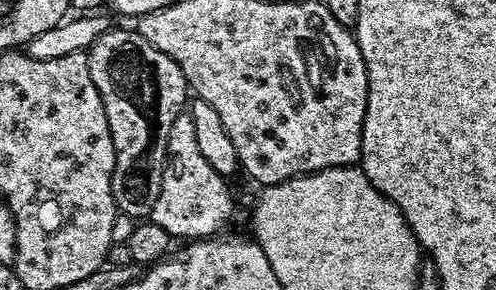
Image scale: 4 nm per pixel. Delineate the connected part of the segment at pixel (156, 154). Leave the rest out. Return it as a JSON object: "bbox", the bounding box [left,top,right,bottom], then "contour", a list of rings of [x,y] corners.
{"bbox":[88,27,188,218],"contour":[[[111,27],[92,47],[90,47],[90,49],[88,49],[88,55],[90,57],[92,82],[96,82],[96,90],[104,102],[104,114],[108,118],[108,130],[112,134],[112,146],[114,147],[112,194],[114,195],[114,205],[118,207],[121,215],[133,216],[135,218],[149,217],[152,206],[156,206],[156,198],[160,198],[160,182],[162,181],[162,172],[166,168],[166,147],[168,146],[168,134],[172,134],[172,122],[176,122],[176,118],[183,112],[188,104],[188,85],[186,79],[180,70],[180,66],[176,62],[172,62],[172,58],[168,58],[168,54],[156,50],[156,46],[152,46],[152,42],[148,42],[144,39],[137,30],[130,29],[129,32],[126,28]]]}

